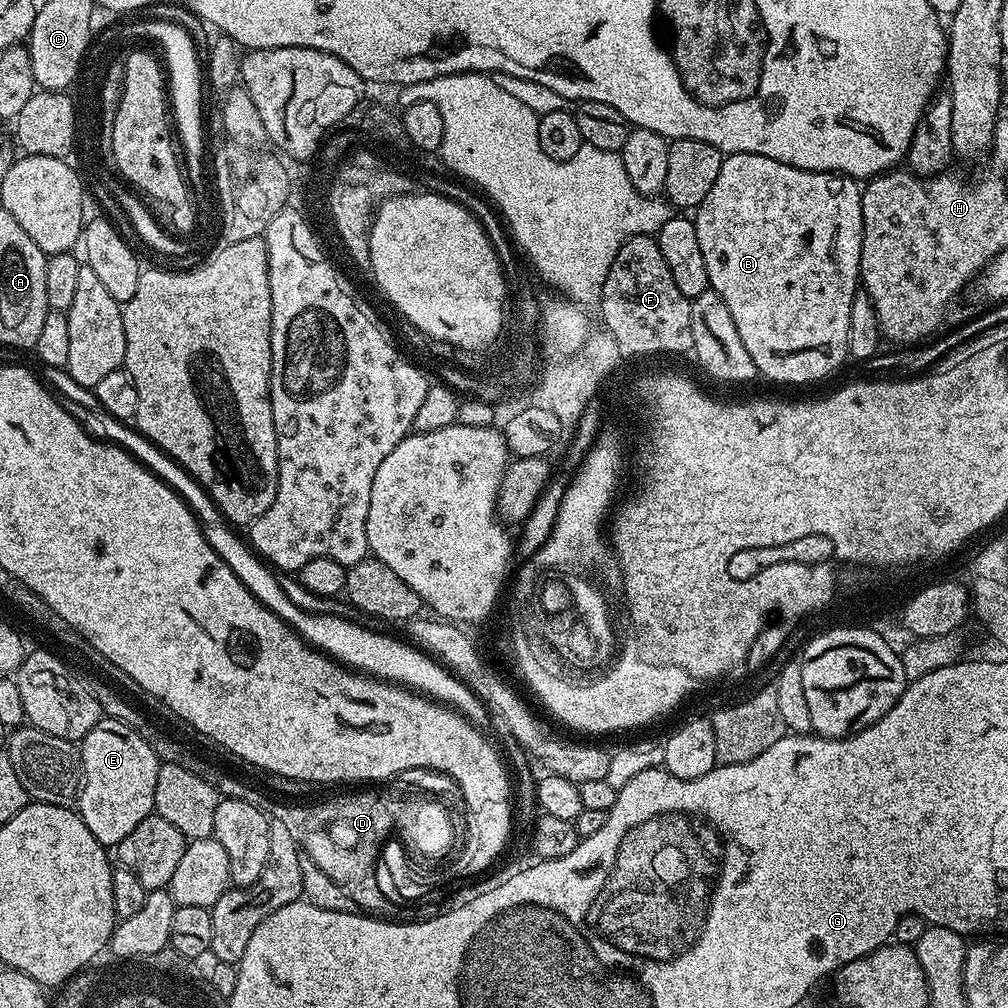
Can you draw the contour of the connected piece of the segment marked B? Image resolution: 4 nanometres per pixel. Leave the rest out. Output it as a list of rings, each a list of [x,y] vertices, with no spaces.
[[[734,152],[725,155],[722,170],[718,170],[718,179],[714,181],[714,186],[710,186],[710,194],[706,194],[699,208],[695,209],[698,247],[702,249],[702,259],[706,261],[708,287],[720,295],[722,302],[726,302],[730,314],[734,317],[734,326],[738,326],[742,346],[746,346],[746,354],[750,354],[761,377],[777,380],[780,384],[808,384],[811,380],[820,380],[823,376],[830,375],[846,360],[850,306],[860,284],[860,255],[864,237],[861,191],[861,185],[857,181],[850,176],[842,176],[839,172],[807,172],[801,168],[786,166],[782,162],[774,162],[774,158],[766,158],[762,154]]]

